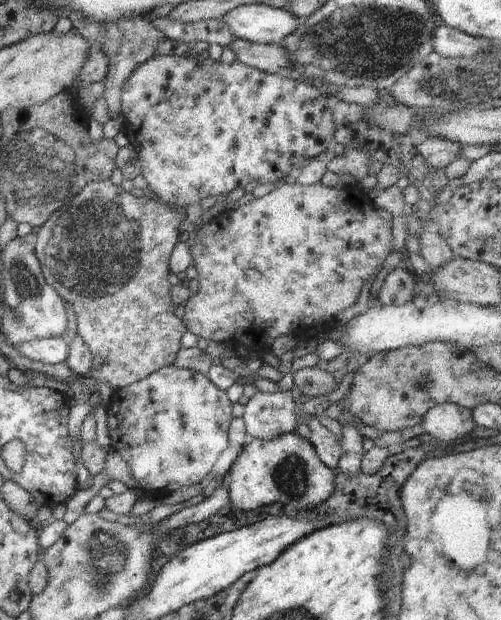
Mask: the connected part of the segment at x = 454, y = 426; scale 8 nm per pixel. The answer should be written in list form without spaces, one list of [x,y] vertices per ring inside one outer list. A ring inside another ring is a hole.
[[[444,403],[431,408],[423,416],[423,422],[419,426],[425,434],[431,435],[435,440],[453,443],[467,436],[478,425],[471,418],[471,409],[454,403]]]

